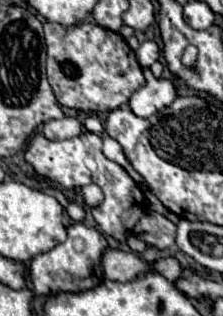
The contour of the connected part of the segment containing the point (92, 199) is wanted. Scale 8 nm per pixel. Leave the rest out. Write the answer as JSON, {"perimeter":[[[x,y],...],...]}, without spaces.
{"perimeter":[[[86,184],[86,186],[74,188],[72,192],[74,192],[76,196],[80,196],[88,208],[96,208],[96,206],[100,206],[102,200],[104,200],[104,194],[102,194],[102,190],[100,190],[96,184]]]}

